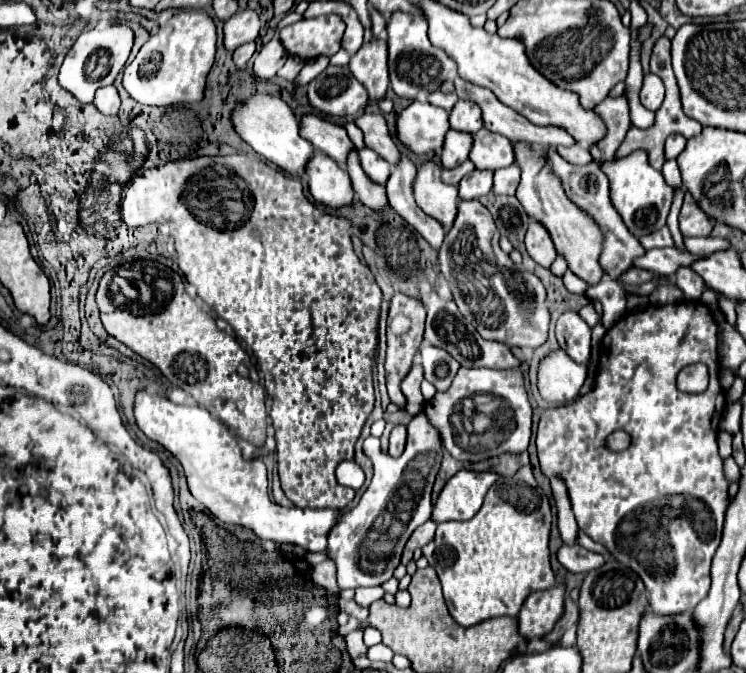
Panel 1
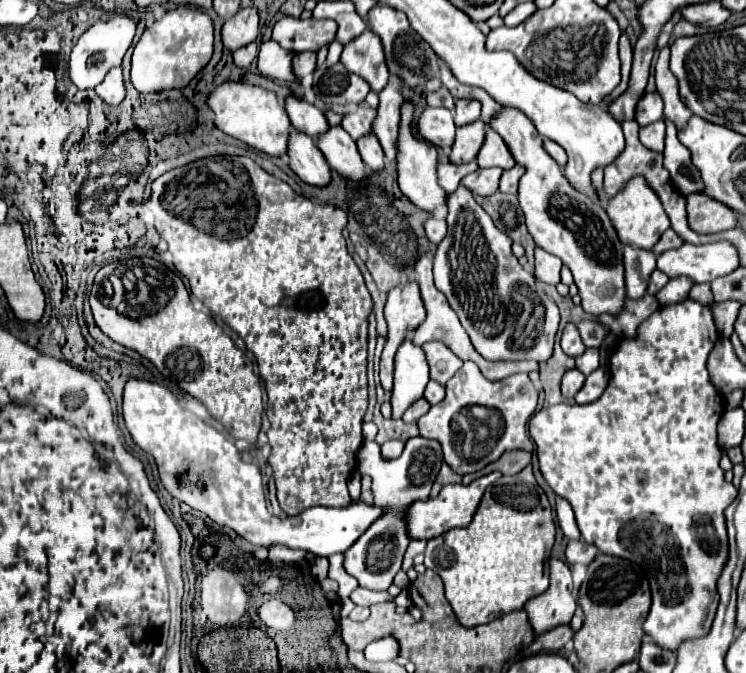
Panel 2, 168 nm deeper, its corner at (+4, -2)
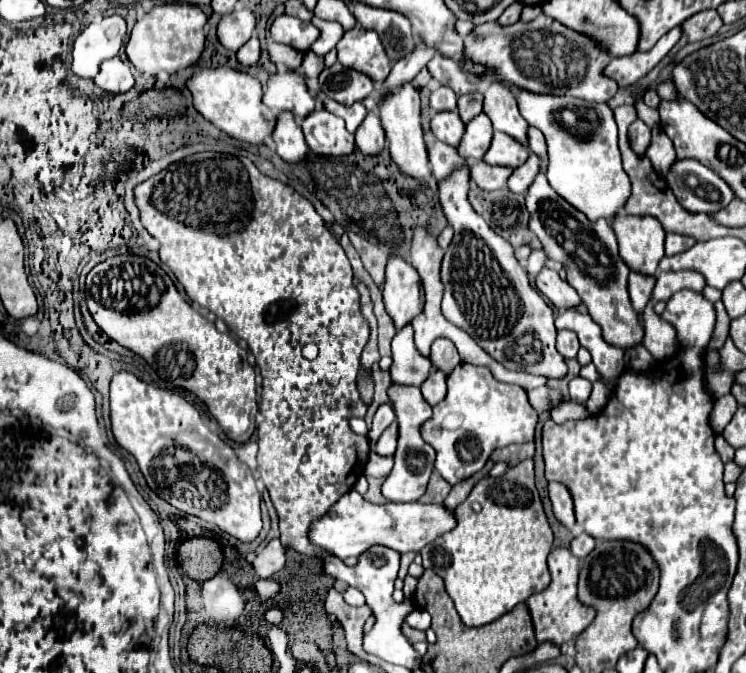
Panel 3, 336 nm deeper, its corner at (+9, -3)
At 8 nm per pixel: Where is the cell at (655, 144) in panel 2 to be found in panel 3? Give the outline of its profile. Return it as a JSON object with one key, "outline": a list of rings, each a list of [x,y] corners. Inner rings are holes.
{"outline":[[[659,127],[653,129],[653,139],[651,139],[651,145],[647,149],[647,157],[653,165],[653,169],[657,171],[657,175],[661,175],[661,177],[665,177],[665,173],[669,173],[673,161],[677,161],[673,143]]]}

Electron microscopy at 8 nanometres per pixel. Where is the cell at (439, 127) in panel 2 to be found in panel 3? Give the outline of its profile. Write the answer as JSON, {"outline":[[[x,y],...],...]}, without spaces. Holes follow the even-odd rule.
{"outline":[[[443,111],[437,113],[437,117],[433,117],[431,131],[437,139],[457,147],[465,133],[465,123],[461,121],[461,115],[457,111]]]}

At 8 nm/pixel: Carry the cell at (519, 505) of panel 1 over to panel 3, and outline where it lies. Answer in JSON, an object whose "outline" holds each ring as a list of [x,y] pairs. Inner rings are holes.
{"outline":[[[525,459],[511,467],[501,477],[485,477],[481,479],[471,495],[453,509],[457,519],[457,527],[433,543],[421,549],[423,567],[433,569],[445,581],[447,593],[451,595],[463,623],[467,627],[481,627],[499,619],[501,615],[509,613],[517,603],[523,603],[533,593],[543,591],[549,585],[549,569],[547,569],[547,555],[553,547],[553,531],[547,523],[537,487],[535,487],[535,473],[533,473],[533,459]],[[479,501],[483,505],[481,513],[471,511],[471,503]]]}

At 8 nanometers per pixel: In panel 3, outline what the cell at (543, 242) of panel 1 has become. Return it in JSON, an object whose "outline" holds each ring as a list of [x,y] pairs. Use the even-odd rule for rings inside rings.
{"outline":[[[543,269],[537,275],[537,289],[557,307],[557,309],[573,309],[581,305],[581,297],[559,277],[557,271]]]}

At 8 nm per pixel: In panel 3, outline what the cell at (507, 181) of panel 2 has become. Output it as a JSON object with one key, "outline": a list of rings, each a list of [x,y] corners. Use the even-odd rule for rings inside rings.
{"outline":[[[533,153],[525,165],[513,169],[513,175],[507,181],[507,187],[513,193],[525,193],[525,189],[529,189],[529,183],[533,183],[533,177],[537,177],[539,171],[541,171],[541,159]]]}

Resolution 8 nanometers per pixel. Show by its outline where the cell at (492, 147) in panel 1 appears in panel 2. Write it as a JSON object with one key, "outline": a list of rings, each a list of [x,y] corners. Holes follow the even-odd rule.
{"outline":[[[486,128],[486,138],[484,138],[484,144],[476,156],[476,162],[480,168],[498,166],[504,170],[508,170],[516,164],[510,150],[504,144],[504,140],[492,128]]]}

